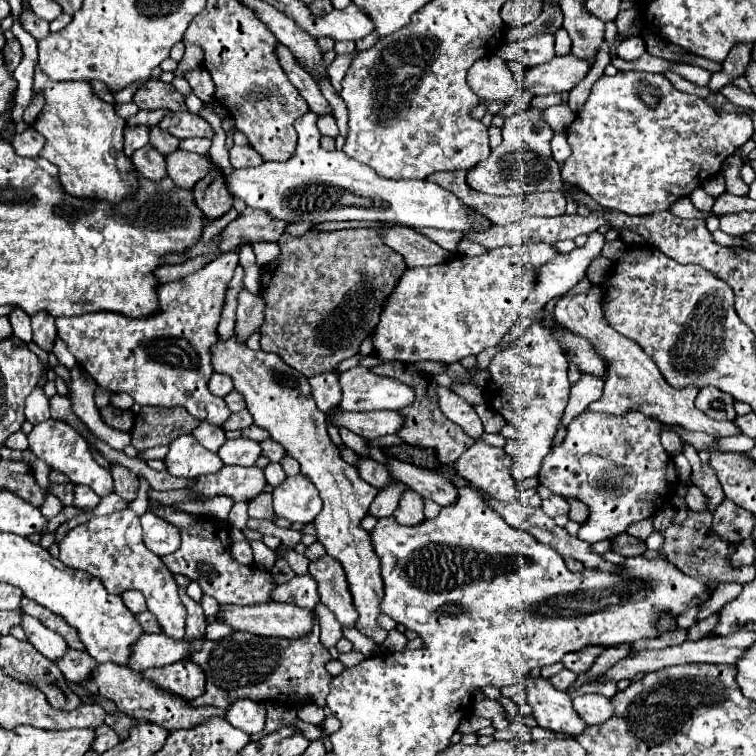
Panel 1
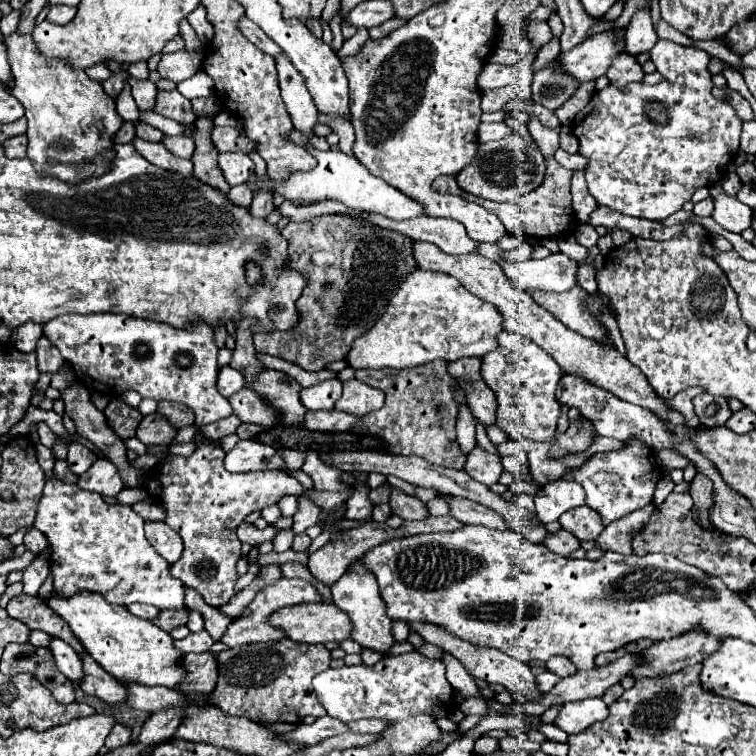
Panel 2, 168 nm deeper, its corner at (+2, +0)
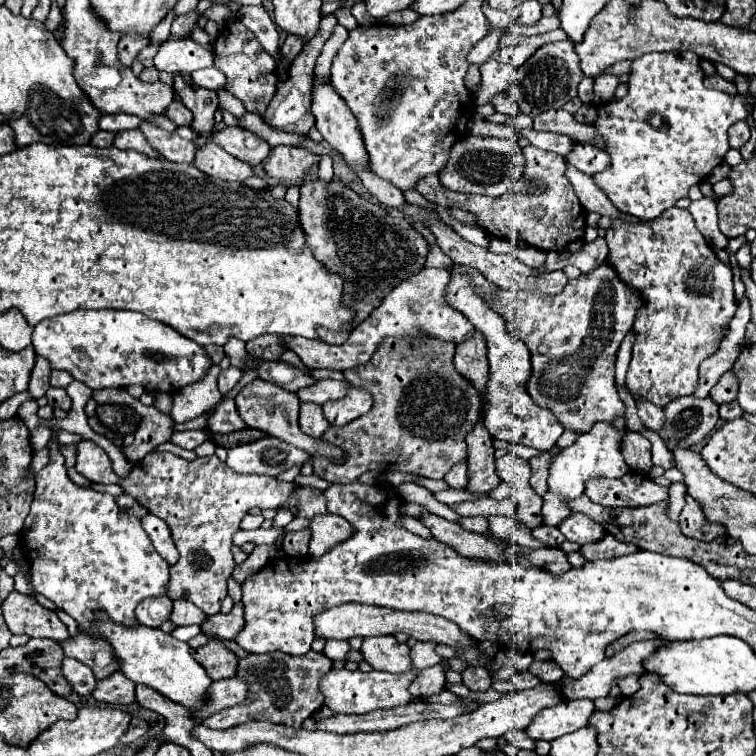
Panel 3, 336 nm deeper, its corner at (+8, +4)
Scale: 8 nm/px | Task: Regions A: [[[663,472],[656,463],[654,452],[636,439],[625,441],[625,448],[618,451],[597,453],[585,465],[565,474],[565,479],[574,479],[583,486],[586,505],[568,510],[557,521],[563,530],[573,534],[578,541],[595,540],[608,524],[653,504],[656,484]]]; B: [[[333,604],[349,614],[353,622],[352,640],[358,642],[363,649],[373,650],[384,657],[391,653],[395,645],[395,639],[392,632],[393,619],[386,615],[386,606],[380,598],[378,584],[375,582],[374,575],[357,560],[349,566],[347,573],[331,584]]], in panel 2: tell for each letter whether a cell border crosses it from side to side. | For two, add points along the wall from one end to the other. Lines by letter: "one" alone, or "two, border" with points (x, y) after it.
A: two, border (585, 505), (593, 509), (605, 525)
B: one

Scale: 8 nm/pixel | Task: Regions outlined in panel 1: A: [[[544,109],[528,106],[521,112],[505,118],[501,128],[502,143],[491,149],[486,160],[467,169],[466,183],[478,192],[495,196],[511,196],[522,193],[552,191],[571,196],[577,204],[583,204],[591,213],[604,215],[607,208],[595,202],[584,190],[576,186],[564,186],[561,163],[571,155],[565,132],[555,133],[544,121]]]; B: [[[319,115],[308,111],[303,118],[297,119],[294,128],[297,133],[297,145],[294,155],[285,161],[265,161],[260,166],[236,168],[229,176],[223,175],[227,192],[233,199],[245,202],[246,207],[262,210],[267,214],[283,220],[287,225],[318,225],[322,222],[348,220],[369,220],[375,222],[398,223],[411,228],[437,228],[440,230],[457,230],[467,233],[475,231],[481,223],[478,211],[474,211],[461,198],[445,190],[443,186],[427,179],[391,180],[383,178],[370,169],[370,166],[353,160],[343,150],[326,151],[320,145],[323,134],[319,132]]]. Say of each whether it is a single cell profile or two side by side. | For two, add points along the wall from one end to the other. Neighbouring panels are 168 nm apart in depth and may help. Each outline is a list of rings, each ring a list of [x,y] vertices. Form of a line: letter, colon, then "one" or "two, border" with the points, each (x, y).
A: two, border (554, 132), (550, 140), (550, 150), (552, 156), (560, 164)
B: one

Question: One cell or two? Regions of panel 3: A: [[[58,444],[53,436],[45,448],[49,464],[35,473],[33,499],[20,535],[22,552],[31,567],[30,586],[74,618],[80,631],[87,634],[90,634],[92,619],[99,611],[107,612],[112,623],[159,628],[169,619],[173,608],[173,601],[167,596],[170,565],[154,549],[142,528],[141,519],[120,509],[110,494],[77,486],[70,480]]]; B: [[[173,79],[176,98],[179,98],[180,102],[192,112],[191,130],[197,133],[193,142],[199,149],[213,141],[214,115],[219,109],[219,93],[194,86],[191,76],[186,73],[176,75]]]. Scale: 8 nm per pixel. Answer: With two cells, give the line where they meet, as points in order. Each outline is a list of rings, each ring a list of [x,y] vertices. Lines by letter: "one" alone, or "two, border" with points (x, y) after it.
A: two, border (166, 595), (160, 594), (146, 597), (135, 606), (134, 616), (140, 623)
B: one

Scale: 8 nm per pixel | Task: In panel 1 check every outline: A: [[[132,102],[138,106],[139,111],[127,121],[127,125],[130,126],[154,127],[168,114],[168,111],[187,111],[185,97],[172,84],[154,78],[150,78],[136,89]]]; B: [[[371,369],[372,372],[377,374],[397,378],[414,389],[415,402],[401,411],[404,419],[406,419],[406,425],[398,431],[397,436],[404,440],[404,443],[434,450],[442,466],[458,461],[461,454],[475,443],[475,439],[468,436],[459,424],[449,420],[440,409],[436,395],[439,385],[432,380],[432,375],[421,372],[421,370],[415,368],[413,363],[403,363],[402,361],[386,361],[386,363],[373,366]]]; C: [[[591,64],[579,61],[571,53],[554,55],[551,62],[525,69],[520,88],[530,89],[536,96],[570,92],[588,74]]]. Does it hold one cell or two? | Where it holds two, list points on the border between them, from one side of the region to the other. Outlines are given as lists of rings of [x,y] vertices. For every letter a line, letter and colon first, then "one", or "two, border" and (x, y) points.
A: two, border (139, 109), (167, 108), (169, 110)
B: one
C: one

